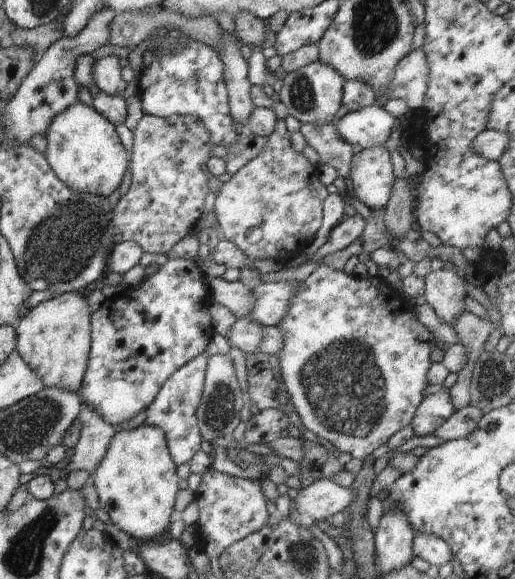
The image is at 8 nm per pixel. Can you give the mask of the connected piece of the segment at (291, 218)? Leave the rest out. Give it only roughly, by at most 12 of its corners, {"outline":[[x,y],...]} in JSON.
{"outline":[[267,136],[213,209],[221,235],[282,266],[308,248],[329,193]]}

